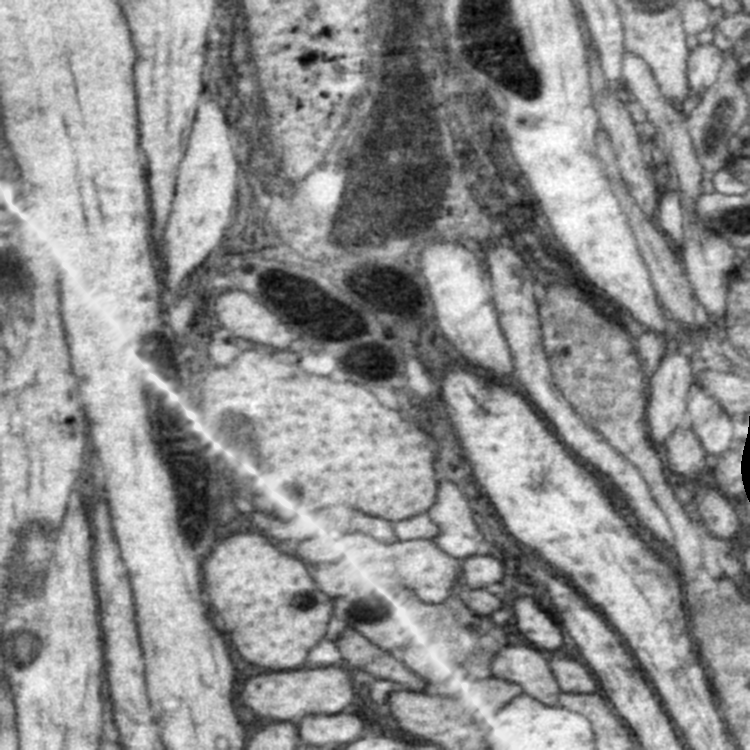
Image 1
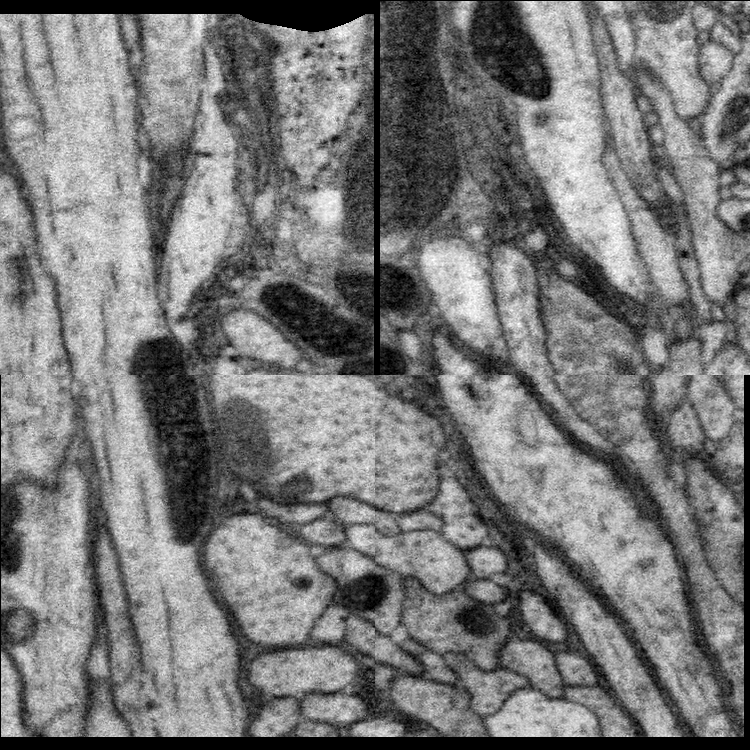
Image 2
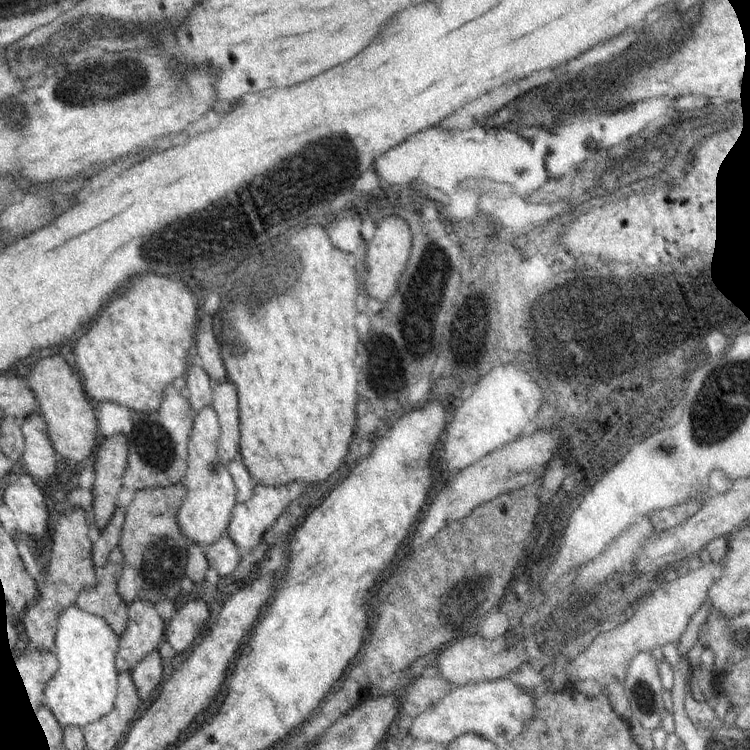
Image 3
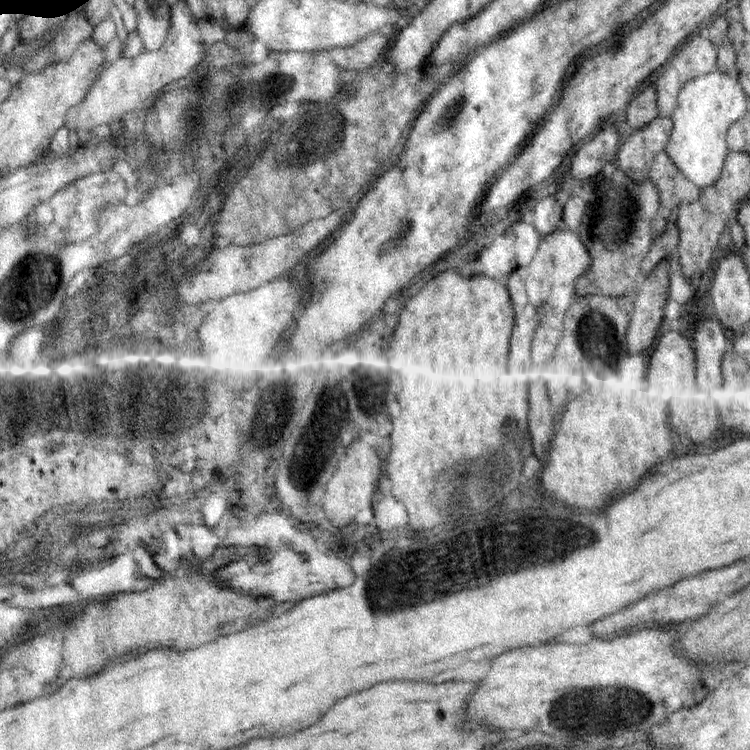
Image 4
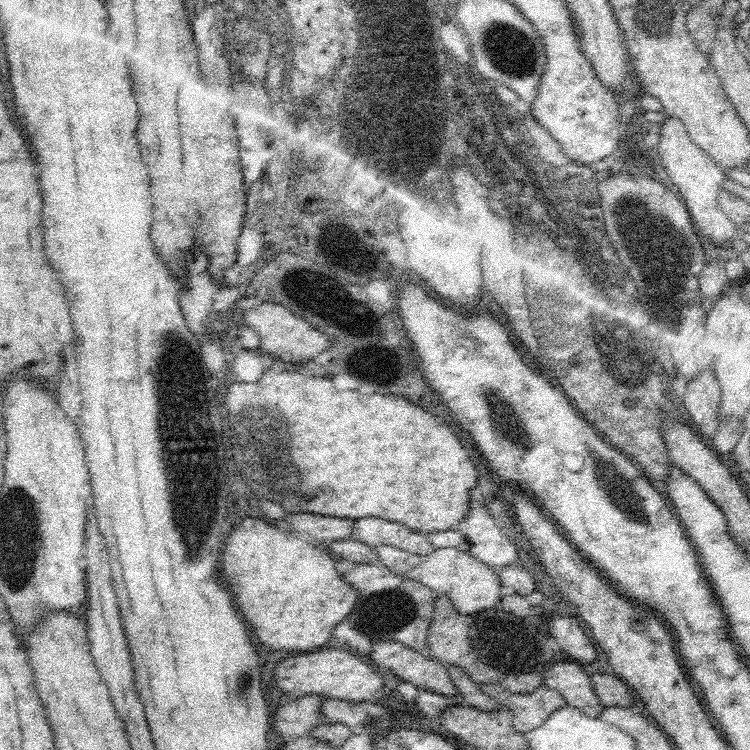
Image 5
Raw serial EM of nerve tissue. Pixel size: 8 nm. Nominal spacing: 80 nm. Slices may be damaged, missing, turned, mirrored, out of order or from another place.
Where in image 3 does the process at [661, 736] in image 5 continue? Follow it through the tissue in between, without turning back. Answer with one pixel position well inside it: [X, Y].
[103, 738]

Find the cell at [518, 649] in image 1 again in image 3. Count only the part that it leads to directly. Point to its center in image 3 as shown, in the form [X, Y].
[146, 625]

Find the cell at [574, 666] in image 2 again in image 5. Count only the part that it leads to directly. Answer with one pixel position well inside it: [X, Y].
[614, 692]

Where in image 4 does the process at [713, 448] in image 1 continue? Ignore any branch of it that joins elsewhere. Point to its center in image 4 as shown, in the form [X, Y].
[296, 19]

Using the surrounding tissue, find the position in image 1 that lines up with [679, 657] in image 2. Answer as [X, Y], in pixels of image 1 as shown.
[681, 665]

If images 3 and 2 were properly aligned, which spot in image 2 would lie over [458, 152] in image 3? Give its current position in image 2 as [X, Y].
[188, 240]

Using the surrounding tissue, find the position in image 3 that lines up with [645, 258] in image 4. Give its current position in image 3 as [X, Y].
[122, 536]

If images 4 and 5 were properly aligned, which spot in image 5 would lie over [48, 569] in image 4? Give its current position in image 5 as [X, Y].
[227, 13]

